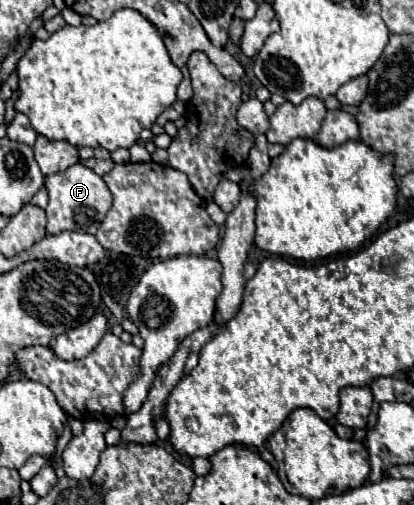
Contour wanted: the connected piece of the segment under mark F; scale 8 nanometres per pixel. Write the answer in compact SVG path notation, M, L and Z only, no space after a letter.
M82 163L72 165L64 173L54 173L52 177L46 177L46 189L50 195L46 207L46 215L48 215L46 233L50 235L56 235L66 229L94 235L100 223L104 221L108 209L112 207L112 193L108 185L104 185L104 179Z

